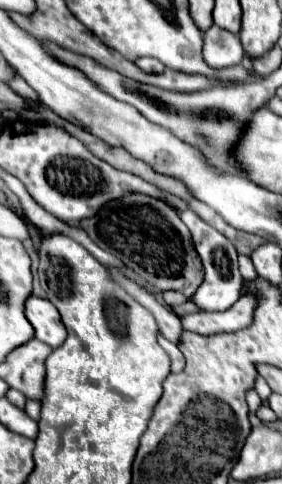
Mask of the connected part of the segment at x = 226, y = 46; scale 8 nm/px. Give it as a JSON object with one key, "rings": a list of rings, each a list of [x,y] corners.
{"rings":[[[213,24],[205,32],[203,58],[211,68],[225,68],[225,66],[239,64],[243,58],[243,48],[241,48],[239,36]]]}

